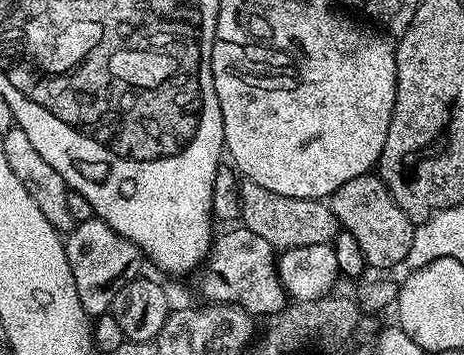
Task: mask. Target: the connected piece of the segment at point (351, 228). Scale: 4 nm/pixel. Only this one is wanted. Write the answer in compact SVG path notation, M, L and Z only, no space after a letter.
M367 174L360 178L352 178L352 182L344 182L340 190L336 190L328 203L332 214L336 214L339 225L360 246L367 265L374 268L394 268L397 264L405 265L408 261L408 249L412 246L412 234L416 225L396 206L392 194L382 177L377 174Z

